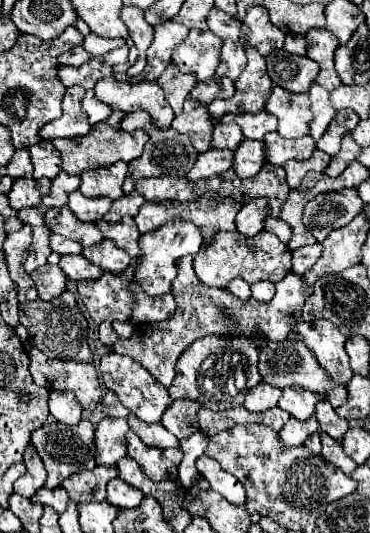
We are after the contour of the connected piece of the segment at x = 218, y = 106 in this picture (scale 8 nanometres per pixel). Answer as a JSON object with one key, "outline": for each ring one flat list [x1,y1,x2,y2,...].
{"outline":[[256,47,246,49,248,63,240,77,234,81,236,93,230,99,218,99,208,105,212,123,218,123,226,113,252,113,264,107,264,99,272,89,272,81,266,73,266,61]]}

